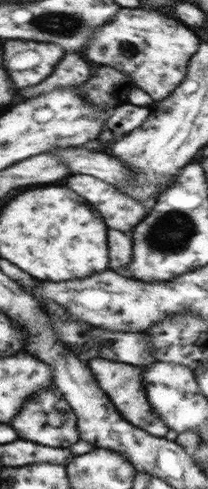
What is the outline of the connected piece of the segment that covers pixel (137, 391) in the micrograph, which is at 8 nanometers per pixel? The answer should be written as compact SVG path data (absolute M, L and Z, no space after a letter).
M93 358L88 363L99 387L109 396L114 406L130 424L149 432L152 436L160 438L166 436L169 430L168 425L161 420L159 412L155 410L147 397L142 378L143 366L134 366L105 358Z

